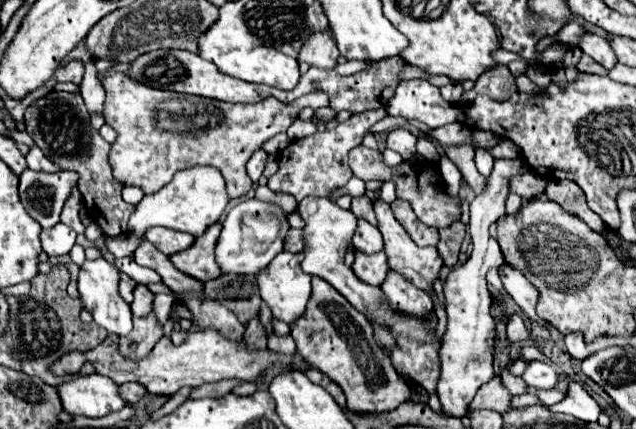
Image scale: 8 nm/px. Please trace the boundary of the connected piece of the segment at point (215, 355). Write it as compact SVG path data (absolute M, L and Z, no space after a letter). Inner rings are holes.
M207 329L207 331L191 331L187 339L181 345L173 345L171 339L161 337L153 351L141 359L141 361L129 361L119 355L117 351L117 335L107 335L107 339L95 347L93 351L87 353L87 361L93 363L95 371L99 375L105 375L113 379L115 383L123 385L129 381L139 381L149 387L151 393L163 393L163 395L173 395L179 391L183 385L189 387L199 387L203 383L213 383L221 379L241 379L241 381L255 381L269 365L273 363L297 363L303 365L303 357L299 353L295 355L277 355L271 351L259 351L259 353L249 353L243 343L231 343L229 339L221 337L217 331Z

